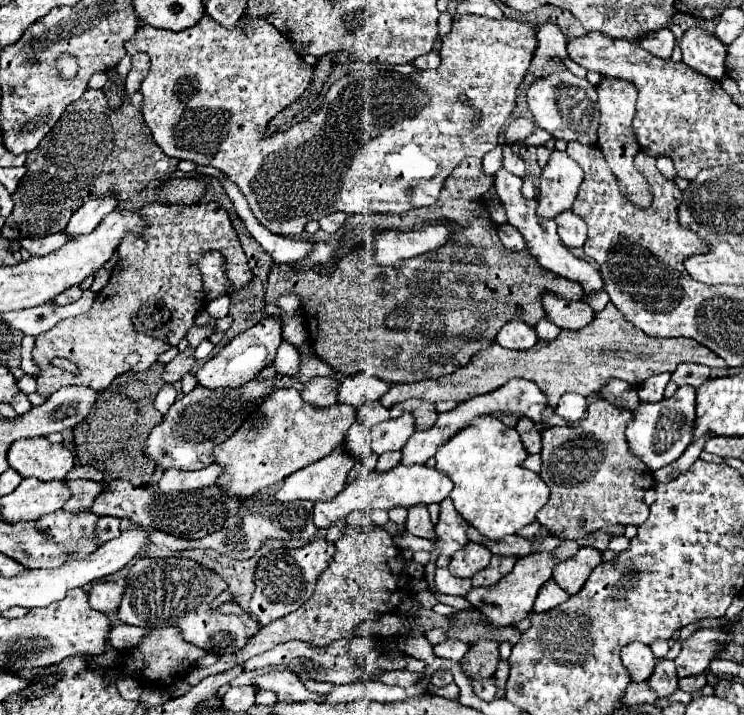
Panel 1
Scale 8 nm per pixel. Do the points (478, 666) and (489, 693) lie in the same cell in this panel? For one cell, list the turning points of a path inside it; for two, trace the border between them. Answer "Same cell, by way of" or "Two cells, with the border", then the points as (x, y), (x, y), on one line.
Two cells, with the border (469, 678), (477, 678), (478, 680), (486, 681), (492, 678), (492, 676), (495, 676)

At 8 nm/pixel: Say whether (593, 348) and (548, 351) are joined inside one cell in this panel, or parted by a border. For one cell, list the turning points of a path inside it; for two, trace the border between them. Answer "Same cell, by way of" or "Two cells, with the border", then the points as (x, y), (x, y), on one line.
Same cell, by way of (570, 347)

